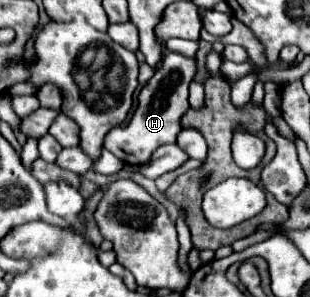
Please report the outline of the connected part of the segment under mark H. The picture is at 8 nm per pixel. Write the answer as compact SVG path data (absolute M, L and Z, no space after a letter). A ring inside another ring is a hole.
M165 51L165 57L151 77L151 81L139 93L139 105L127 125L119 125L109 131L105 137L105 149L111 151L117 159L129 165L143 165L151 159L153 151L165 143L175 143L181 131L179 119L189 109L187 89L197 73L197 61L173 51Z

